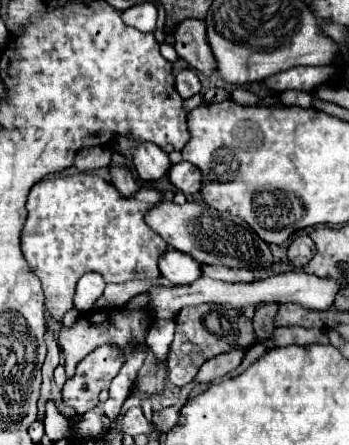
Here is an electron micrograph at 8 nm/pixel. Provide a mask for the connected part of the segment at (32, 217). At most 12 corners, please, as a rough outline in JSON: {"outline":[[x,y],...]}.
{"outline":[[91,172],[31,188],[21,250],[53,320],[83,272],[161,276],[155,188]]}

